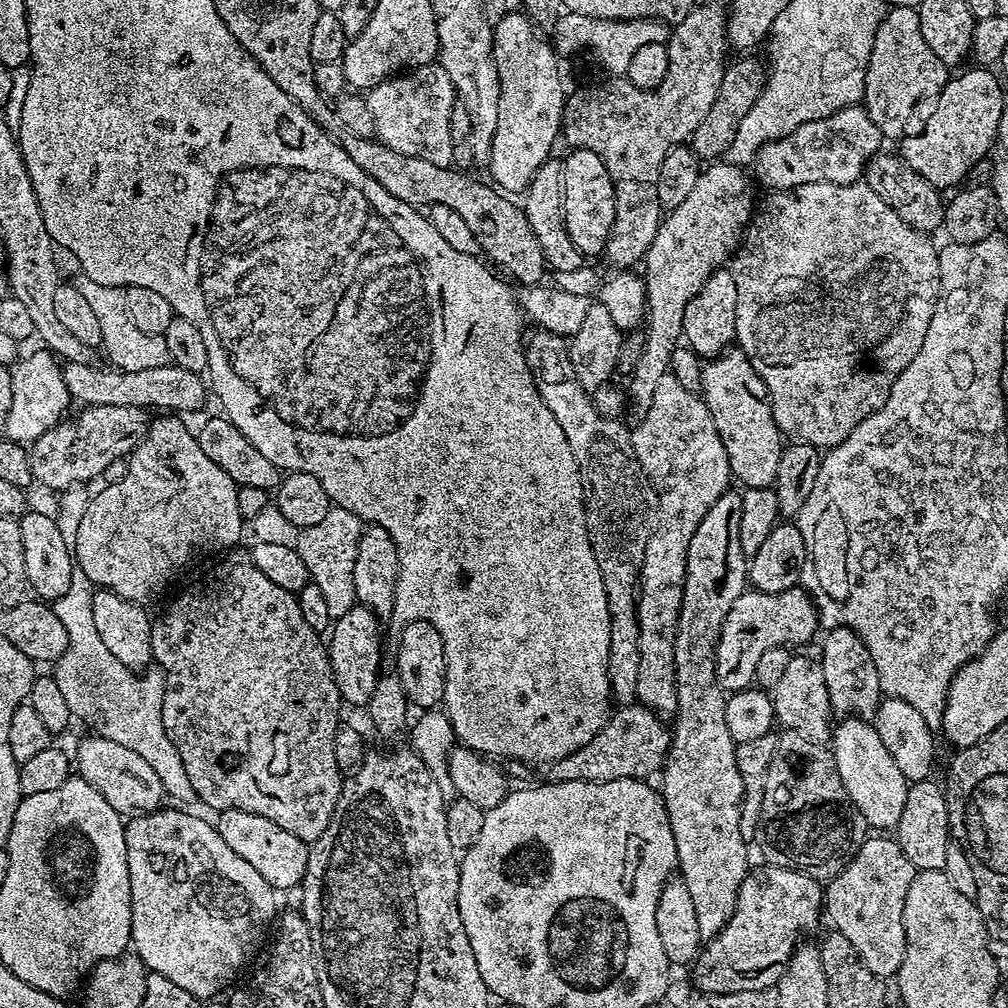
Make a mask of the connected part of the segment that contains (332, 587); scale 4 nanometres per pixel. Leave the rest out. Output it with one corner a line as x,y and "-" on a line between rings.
329,507
326,518
314,526
306,526
295,533
294,547
309,571
311,583
322,590
326,606
333,618
346,614
357,603
354,594
354,558
358,554
358,542
362,521
350,510

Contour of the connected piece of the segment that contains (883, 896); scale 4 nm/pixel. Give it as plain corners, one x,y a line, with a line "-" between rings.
872,834
865,840
858,854
837,876
826,884
826,916
832,919
831,927
837,932
846,934
854,950
866,962
873,976
881,978
895,977
896,971
902,966
902,958
906,954
906,930
904,929
904,911
906,910
906,894
910,884
914,882
918,869
902,854
895,839
888,840
884,834

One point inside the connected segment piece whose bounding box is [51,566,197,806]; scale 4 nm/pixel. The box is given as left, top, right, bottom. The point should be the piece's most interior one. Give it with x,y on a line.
118,703

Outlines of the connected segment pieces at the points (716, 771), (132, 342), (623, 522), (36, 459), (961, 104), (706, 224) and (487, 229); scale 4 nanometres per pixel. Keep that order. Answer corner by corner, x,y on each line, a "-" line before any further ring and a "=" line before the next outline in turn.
729,490
722,494
722,498
718,498
718,502
714,502
714,506
710,506
710,510
706,510
706,518
702,518
702,522
698,522
698,530
694,534
694,538
690,538
688,573
686,574
686,582
684,583
682,610
678,618
678,630
676,631
676,642
674,644
674,666
676,667
676,711
674,719
676,719
676,728
674,724
672,746
668,749
666,763
662,769
662,777
664,776
664,789
662,789
664,811
670,818
670,826
674,834
674,840
672,841
674,860
678,865
678,872
684,881
686,890
690,890
690,899
694,901
694,911
698,917
698,934
701,941
704,942
714,940
717,934
730,922
730,918
734,914
734,906
738,902
738,890
742,886
742,882
748,877
750,871
750,863
748,864
748,848
750,848
750,844
749,841
742,838
742,830
740,829
742,804
744,802
742,774
738,770
736,743
734,742
734,738
730,738
730,730
726,726
726,693
721,688
716,677
716,647
720,641
722,626
726,622
726,614
730,614
730,606
734,606
734,602
738,602
738,598
746,590
746,585
749,583
748,566
750,560
749,557
744,555
742,541
738,539
738,529
740,529
741,523
742,495
739,491
=
83,274
75,277
74,283
77,290
82,294
82,298
86,298
86,302
90,302
90,307
94,310
98,323
102,326
102,352
108,355
107,363
114,368
121,368
127,372
134,370
154,370
155,367
166,366
170,363
170,350
166,350
166,342
163,336
151,336
142,330
138,330
138,326
134,326
134,322
130,322
130,314
126,310
126,302
121,289
111,288
110,286
100,286
98,282
92,282
90,278
=
543,330
537,333
537,336
527,337
526,340
528,369
532,371
538,394
554,418
558,418
558,426
562,426
562,434
566,434
570,450
574,450
580,477
584,480
584,513
590,546
594,550
598,570
602,570
602,586
606,586
610,618
608,681
612,699
620,706
634,704
637,703
640,662
636,598
642,560
646,558
646,542
650,542
660,516
658,498
652,481
634,454
629,425
624,425
623,419
603,417
595,409
589,389
584,388
576,377
565,337
=
84,406
79,411
73,420
68,418
56,424
46,430
42,438
31,444
28,461
35,483
45,484
57,490
72,490
77,486
84,486
87,480
100,478
110,462
131,456
144,439
146,425
150,420
149,413
138,406
=
972,66
961,76
953,75
935,97
936,109
929,114
928,125
917,136
908,134
899,141
899,155
904,157
910,170
918,170
926,182
941,190
963,185
968,171
985,159
996,144
998,118
1002,118
1002,106
1006,103
999,82
997,73
984,66
=
728,160
709,163
701,171
698,183
689,197
681,206
665,215
658,234
655,235
654,242
651,243
650,250
642,261
642,277
647,292
645,349
642,350
642,358
639,359
638,366
635,366
634,372
626,380
627,415
633,416
633,421
639,422
642,418
646,418
650,410
650,398
654,398
658,381
669,375
674,350
682,344
686,302
690,302
690,298
694,298
694,294
702,290
706,278
721,271
729,263
743,241
756,209
753,181
745,172
747,171
741,165
733,164
=
344,134
338,142
346,150
346,154
350,154
350,158
354,158
354,162
358,162
358,166
362,166
362,170
366,170
366,174
370,174
380,186
386,186
386,190
390,190
394,198
417,206
441,204
450,206
450,210
458,210
458,215
466,221
466,226
474,230
481,253
497,269
505,268
517,285
536,286
543,281
540,279
546,273
546,265
542,246
538,246
538,238
534,238
534,230
530,230
530,222
526,222
523,207
517,201
516,204
512,201
515,199
509,198
491,183
483,184
468,176
472,174
467,171
455,166
434,166
434,162
426,162
426,158
398,154
398,150
390,150
390,146
375,138
367,140

